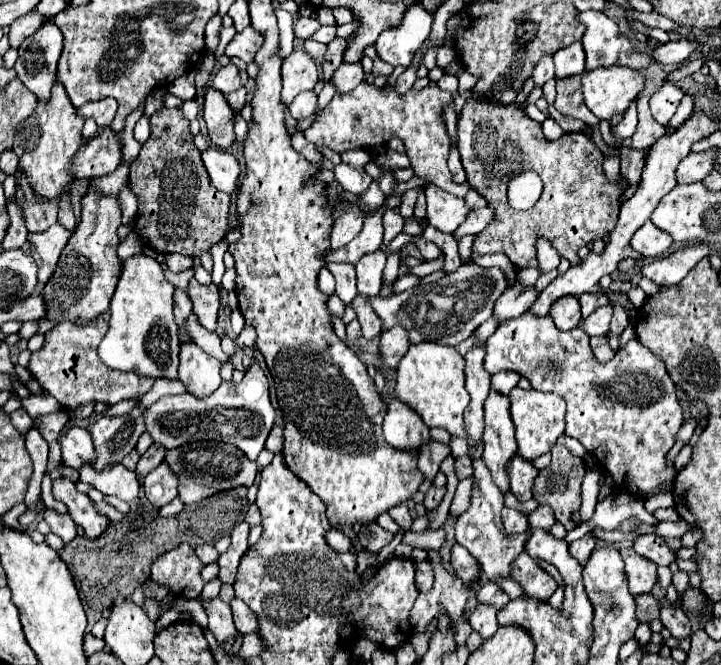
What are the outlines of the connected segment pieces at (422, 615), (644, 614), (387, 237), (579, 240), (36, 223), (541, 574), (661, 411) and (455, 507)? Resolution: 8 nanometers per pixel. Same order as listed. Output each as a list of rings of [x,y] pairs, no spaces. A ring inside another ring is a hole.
[[[425,549],[429,555],[429,563],[433,567],[435,573],[435,581],[433,581],[433,589],[429,593],[421,593],[411,609],[411,625],[415,633],[425,631],[425,627],[429,625],[435,618],[430,616],[430,612],[444,611],[455,619],[457,648],[465,645],[468,636],[472,632],[472,628],[468,622],[461,619],[465,603],[469,599],[465,585],[461,583],[461,579],[449,571],[443,569],[441,565],[441,555],[435,549]]]
[[[649,593],[649,595],[639,595],[635,597],[637,601],[637,619],[643,623],[651,623],[653,619],[659,619],[659,611],[661,611],[661,605],[659,601]]]
[[[385,209],[385,215],[383,215],[385,233],[383,233],[383,243],[381,243],[381,251],[383,253],[387,251],[389,243],[403,231],[403,227],[405,227],[405,219],[399,213],[395,213],[393,209]]]
[[[467,97],[457,117],[457,147],[467,183],[495,209],[491,225],[475,237],[475,253],[505,253],[519,269],[537,267],[535,239],[543,235],[561,257],[577,265],[581,261],[577,251],[583,245],[597,237],[607,237],[609,231],[613,231],[619,215],[619,197],[627,189],[627,181],[621,179],[617,185],[605,177],[603,153],[583,133],[563,133],[559,139],[547,141],[541,125],[513,103],[503,107],[503,103],[475,103],[475,99]],[[523,171],[535,171],[545,183],[541,199],[529,211],[511,209],[507,201],[509,179]]]
[[[19,169],[15,173],[15,203],[19,203],[23,217],[25,217],[25,227],[29,233],[37,233],[37,231],[45,231],[45,227],[53,225],[57,219],[59,199],[53,199],[47,203],[31,203],[25,199],[21,187],[19,187],[19,179],[25,175],[23,169]]]
[[[525,551],[515,559],[511,567],[511,575],[523,587],[525,597],[537,601],[547,601],[557,589],[555,579],[547,571],[543,571]]]
[[[527,311],[517,319],[499,323],[497,331],[487,339],[485,349],[485,369],[491,375],[499,371],[515,371],[529,379],[533,389],[551,391],[565,399],[565,433],[581,441],[581,445],[597,457],[597,461],[613,477],[613,489],[625,491],[639,499],[649,499],[657,493],[671,491],[677,469],[667,461],[667,453],[683,425],[683,411],[675,395],[675,385],[667,375],[661,359],[643,347],[637,339],[631,339],[623,349],[619,349],[611,361],[599,363],[589,347],[589,335],[581,327],[559,331],[549,317],[535,317],[535,313]]]
[[[471,477],[465,479],[465,481],[459,481],[457,485],[457,491],[455,491],[455,497],[453,497],[453,503],[451,503],[451,509],[449,509],[449,515],[453,517],[459,517],[465,507],[469,507],[469,499],[471,499]]]

